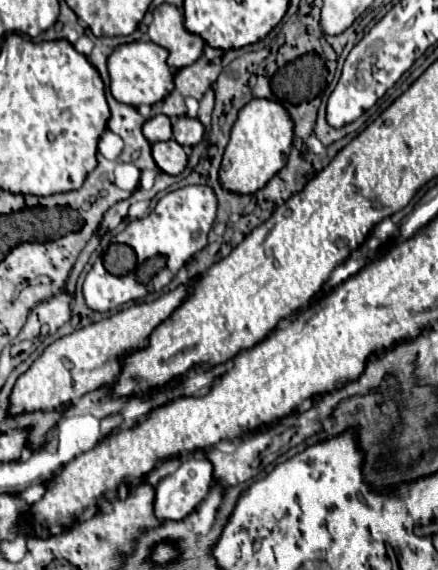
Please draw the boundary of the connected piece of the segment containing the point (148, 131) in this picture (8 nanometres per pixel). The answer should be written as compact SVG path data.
M155 115L143 125L143 135L149 143L169 141L171 139L171 121L167 115Z

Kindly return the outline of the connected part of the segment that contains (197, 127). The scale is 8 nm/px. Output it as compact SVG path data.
M187 115L177 117L177 121L173 123L173 139L183 147L197 145L203 139L203 131L205 131L205 127L201 125L201 121L191 119Z

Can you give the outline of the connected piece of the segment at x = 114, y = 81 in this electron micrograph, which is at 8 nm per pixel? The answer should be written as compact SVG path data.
M135 41L127 45L119 45L115 53L111 53L107 67L111 75L111 93L117 101L125 105L155 105L157 101L165 99L173 89L173 71L167 65L167 49L147 43L147 41Z

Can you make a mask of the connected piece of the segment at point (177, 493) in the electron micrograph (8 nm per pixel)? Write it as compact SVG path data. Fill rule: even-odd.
M183 461L173 475L159 481L153 501L155 517L181 521L205 499L211 485L213 465L209 461Z

